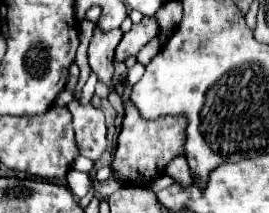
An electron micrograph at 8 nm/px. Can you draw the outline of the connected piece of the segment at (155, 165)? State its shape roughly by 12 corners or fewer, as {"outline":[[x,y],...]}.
{"outline":[[126,99],[112,175],[148,187],[184,155],[188,119]]}

